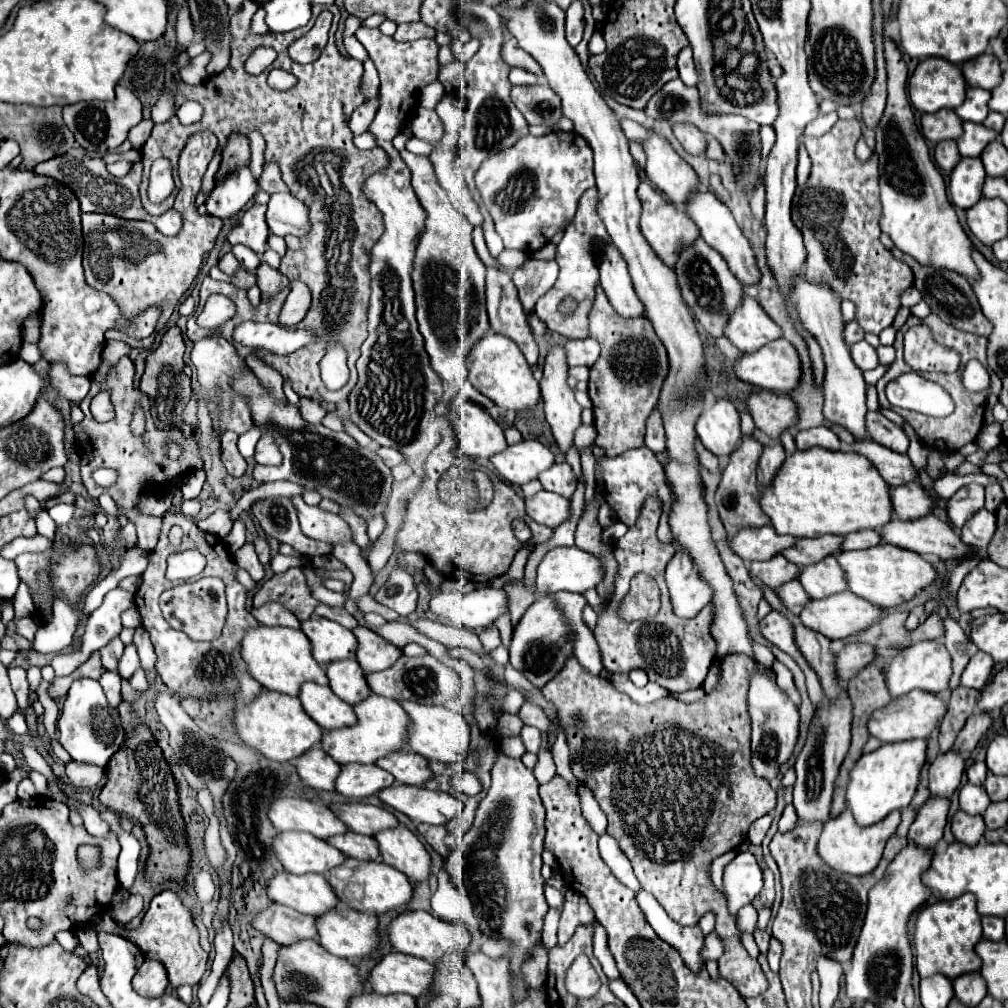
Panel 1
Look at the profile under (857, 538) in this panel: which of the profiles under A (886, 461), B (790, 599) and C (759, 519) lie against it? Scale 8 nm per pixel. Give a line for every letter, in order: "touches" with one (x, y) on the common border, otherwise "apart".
A: apart
B: apart
C: apart

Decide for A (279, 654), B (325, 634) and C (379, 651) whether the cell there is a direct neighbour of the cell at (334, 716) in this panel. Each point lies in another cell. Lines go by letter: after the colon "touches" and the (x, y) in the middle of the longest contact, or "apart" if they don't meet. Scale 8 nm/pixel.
A: touches (310, 681)
B: apart
C: apart

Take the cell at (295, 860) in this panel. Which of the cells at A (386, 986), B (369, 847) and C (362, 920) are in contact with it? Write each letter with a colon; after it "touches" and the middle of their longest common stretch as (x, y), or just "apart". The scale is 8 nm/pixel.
A: apart
B: touches (335, 848)
C: apart

